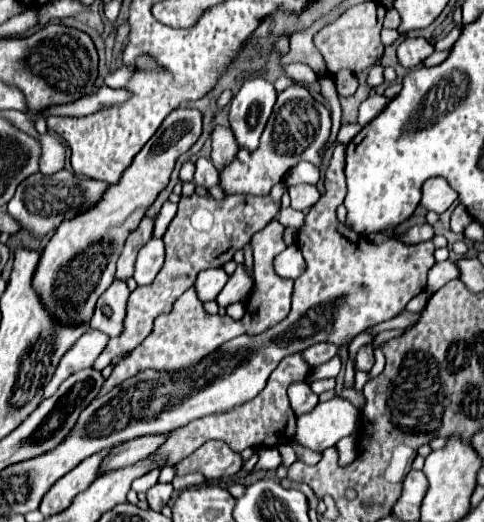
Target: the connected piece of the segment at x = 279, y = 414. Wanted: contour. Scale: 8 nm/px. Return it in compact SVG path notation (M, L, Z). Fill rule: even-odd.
M302 353L284 357L280 365L272 371L268 385L252 401L238 405L236 409L228 413L208 415L208 417L202 417L198 421L184 425L182 429L174 429L174 433L168 433L166 441L152 455L166 457L166 465L176 465L186 455L190 455L194 449L198 449L204 441L210 441L210 439L224 441L234 453L242 453L248 447L278 447L282 443L290 443L296 433L296 415L290 407L286 389L296 381L306 381L310 371L312 369L306 365L306 359L302 357Z

